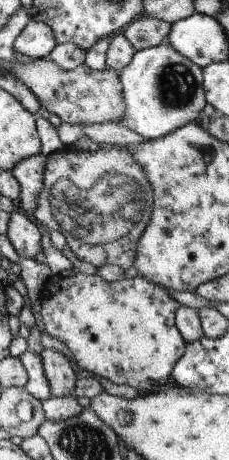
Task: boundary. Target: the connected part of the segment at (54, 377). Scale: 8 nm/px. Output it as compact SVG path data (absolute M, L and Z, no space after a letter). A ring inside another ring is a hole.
M44 348L38 355L51 389L51 397L73 395L76 374L71 369L71 364L66 356L52 348Z

